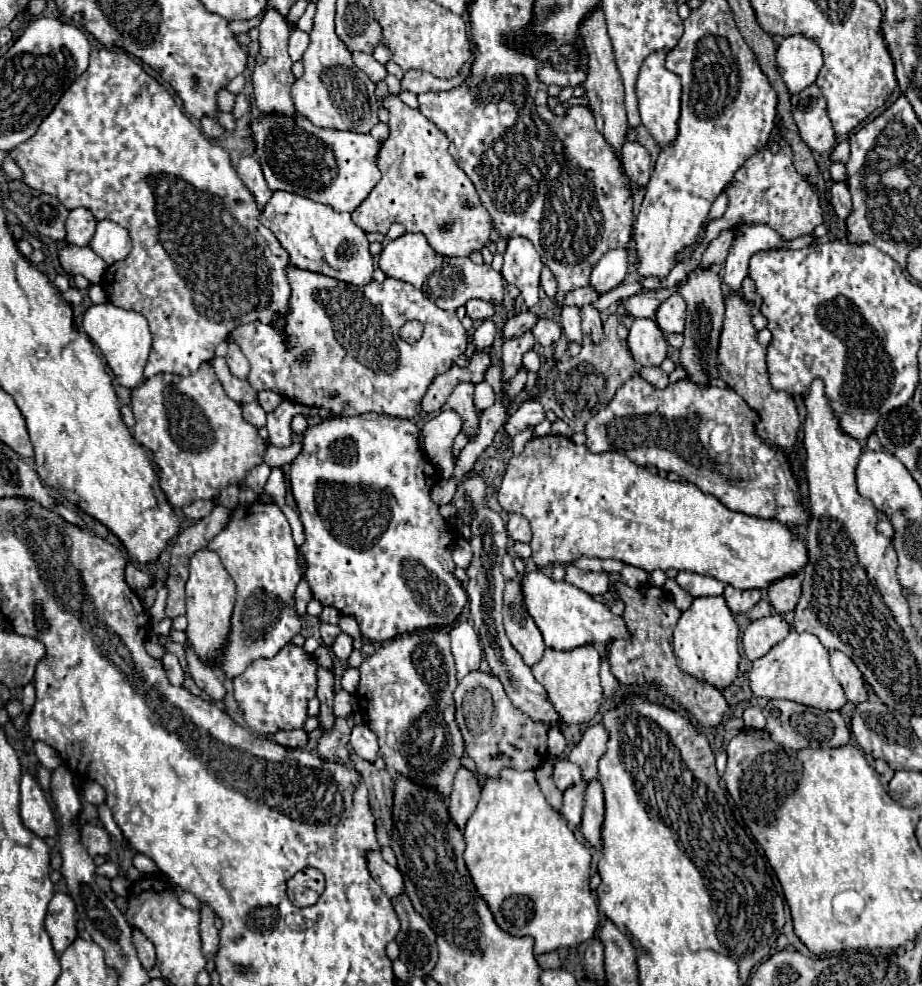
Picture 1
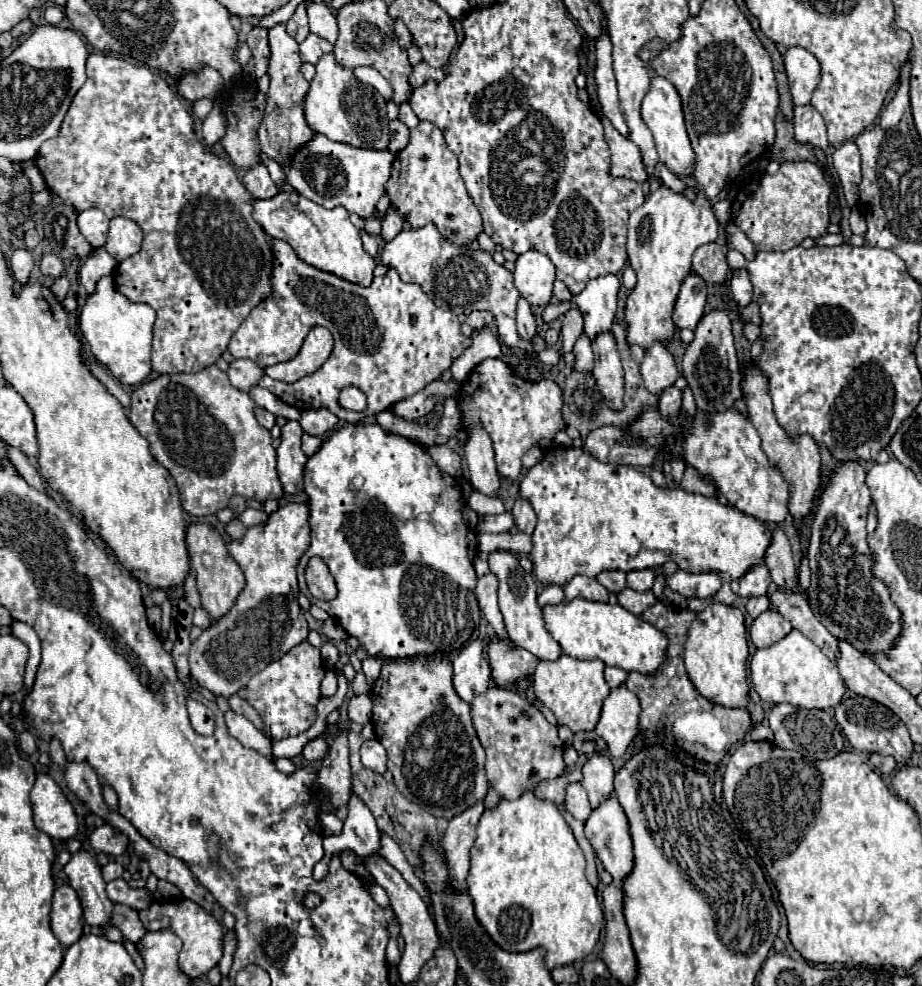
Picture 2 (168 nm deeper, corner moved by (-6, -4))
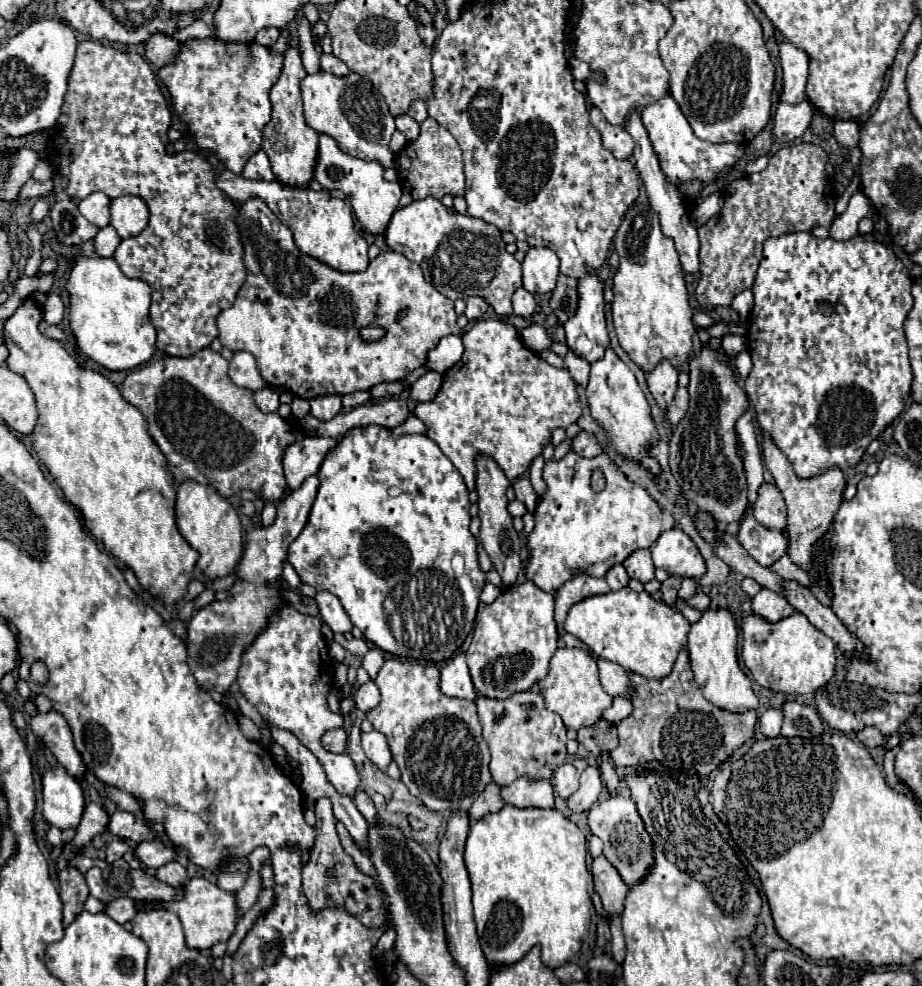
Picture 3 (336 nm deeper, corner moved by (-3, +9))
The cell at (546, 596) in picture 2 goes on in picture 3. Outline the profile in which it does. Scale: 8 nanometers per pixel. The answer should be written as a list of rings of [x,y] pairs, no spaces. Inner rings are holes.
[[[525,580],[511,590],[503,590],[493,604],[479,612],[473,628],[473,640],[467,650],[467,664],[477,694],[507,698],[515,692],[529,690],[535,682],[545,678],[549,660],[559,648],[553,604],[555,598],[551,592],[541,590],[531,580]]]

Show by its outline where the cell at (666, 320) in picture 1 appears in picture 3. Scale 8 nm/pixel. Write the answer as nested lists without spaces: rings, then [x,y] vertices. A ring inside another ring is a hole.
[[[633,108],[629,112],[629,118],[625,118],[625,124],[623,126],[625,126],[625,130],[635,140],[635,150],[633,150],[635,168],[639,170],[641,180],[643,180],[643,184],[647,188],[647,196],[649,196],[651,206],[659,214],[663,232],[667,236],[671,236],[673,242],[675,242],[675,248],[677,248],[677,254],[679,254],[679,262],[681,262],[681,270],[683,270],[683,276],[685,276],[685,286],[689,288],[699,278],[699,238],[697,238],[697,230],[687,220],[687,212],[683,208],[683,200],[681,200],[681,194],[679,194],[677,186],[673,186],[669,182],[669,178],[665,178],[665,172],[661,170],[661,166],[657,162],[657,154],[655,154],[655,150],[653,150],[653,146],[649,142],[647,130],[645,130],[645,126],[641,122],[641,112],[637,108]]]

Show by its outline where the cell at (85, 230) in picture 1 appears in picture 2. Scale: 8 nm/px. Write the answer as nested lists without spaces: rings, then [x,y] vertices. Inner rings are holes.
[[[86,209],[78,215],[78,227],[88,243],[98,249],[106,243],[108,233],[108,217],[100,209]]]

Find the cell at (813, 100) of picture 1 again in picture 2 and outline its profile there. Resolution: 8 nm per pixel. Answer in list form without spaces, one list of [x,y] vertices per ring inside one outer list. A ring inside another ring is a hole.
[[[794,107],[794,141],[796,143],[810,143],[814,147],[828,147],[826,127],[822,115],[812,107]]]

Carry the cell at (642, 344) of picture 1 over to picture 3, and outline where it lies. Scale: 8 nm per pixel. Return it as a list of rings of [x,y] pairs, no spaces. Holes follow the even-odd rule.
[[[661,360],[651,372],[647,372],[647,386],[659,408],[667,408],[677,388],[677,368],[671,362]]]

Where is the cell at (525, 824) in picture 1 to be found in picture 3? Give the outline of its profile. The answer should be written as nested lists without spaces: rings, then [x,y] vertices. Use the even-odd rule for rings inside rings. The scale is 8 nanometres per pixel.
[[[505,804],[499,812],[487,814],[471,826],[469,838],[467,838],[467,844],[465,844],[465,864],[467,864],[467,870],[469,870],[471,884],[473,884],[473,916],[475,916],[475,924],[477,924],[477,934],[479,934],[481,950],[483,950],[489,964],[497,964],[497,966],[499,964],[513,964],[513,962],[521,960],[529,952],[529,948],[533,948],[535,944],[541,944],[543,964],[549,966],[551,970],[555,970],[557,966],[569,962],[581,950],[581,942],[589,932],[589,922],[591,922],[593,912],[591,892],[594,892],[594,883],[593,876],[587,868],[586,856],[585,834],[557,808],[517,808],[517,806]]]

